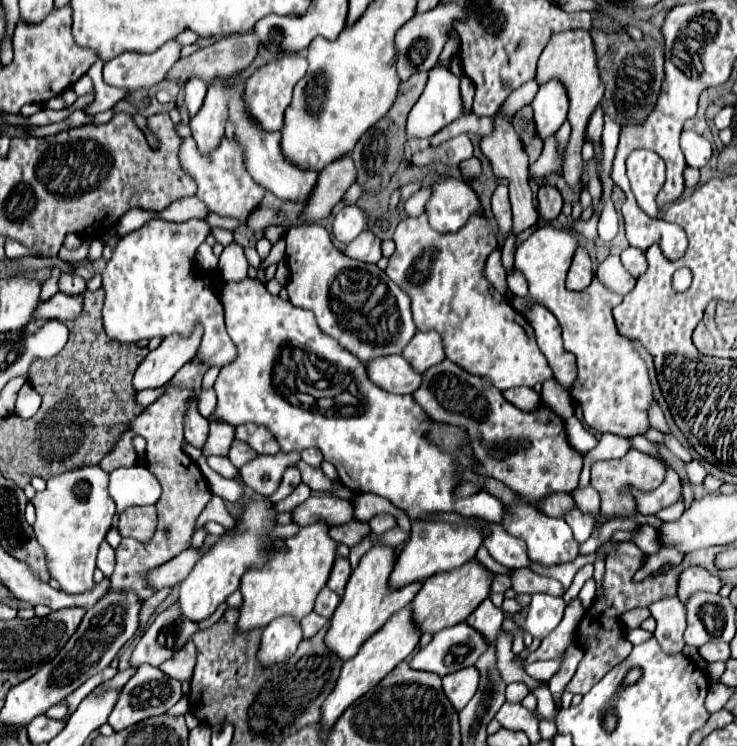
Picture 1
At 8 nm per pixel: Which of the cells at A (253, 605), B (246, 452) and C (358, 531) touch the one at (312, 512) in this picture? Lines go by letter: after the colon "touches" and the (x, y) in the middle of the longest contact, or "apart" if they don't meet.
A: touches (316, 521)
B: apart
C: touches (342, 523)

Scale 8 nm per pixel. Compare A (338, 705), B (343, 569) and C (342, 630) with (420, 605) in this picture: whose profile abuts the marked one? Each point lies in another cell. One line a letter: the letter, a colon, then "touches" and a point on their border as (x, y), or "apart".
A: touches (413, 619)
B: apart
C: touches (417, 592)

